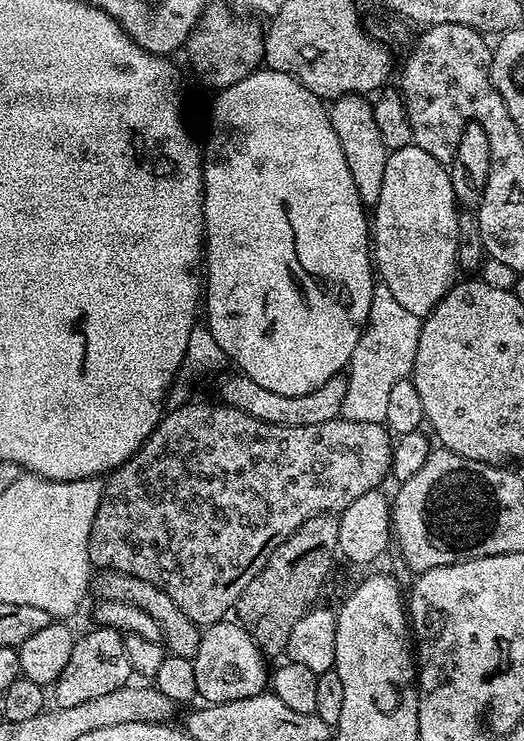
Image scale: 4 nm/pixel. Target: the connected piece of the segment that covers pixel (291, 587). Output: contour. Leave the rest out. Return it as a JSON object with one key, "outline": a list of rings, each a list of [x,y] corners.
{"outline":[[[325,514],[311,516],[262,566],[258,578],[246,586],[246,590],[238,598],[234,612],[239,623],[254,638],[256,645],[265,657],[283,657],[286,653],[286,642],[290,642],[290,630],[294,630],[294,622],[302,618],[302,614],[313,607],[320,587],[328,580],[332,572],[332,563],[338,560],[340,543],[338,542],[339,519],[335,515]]]}

